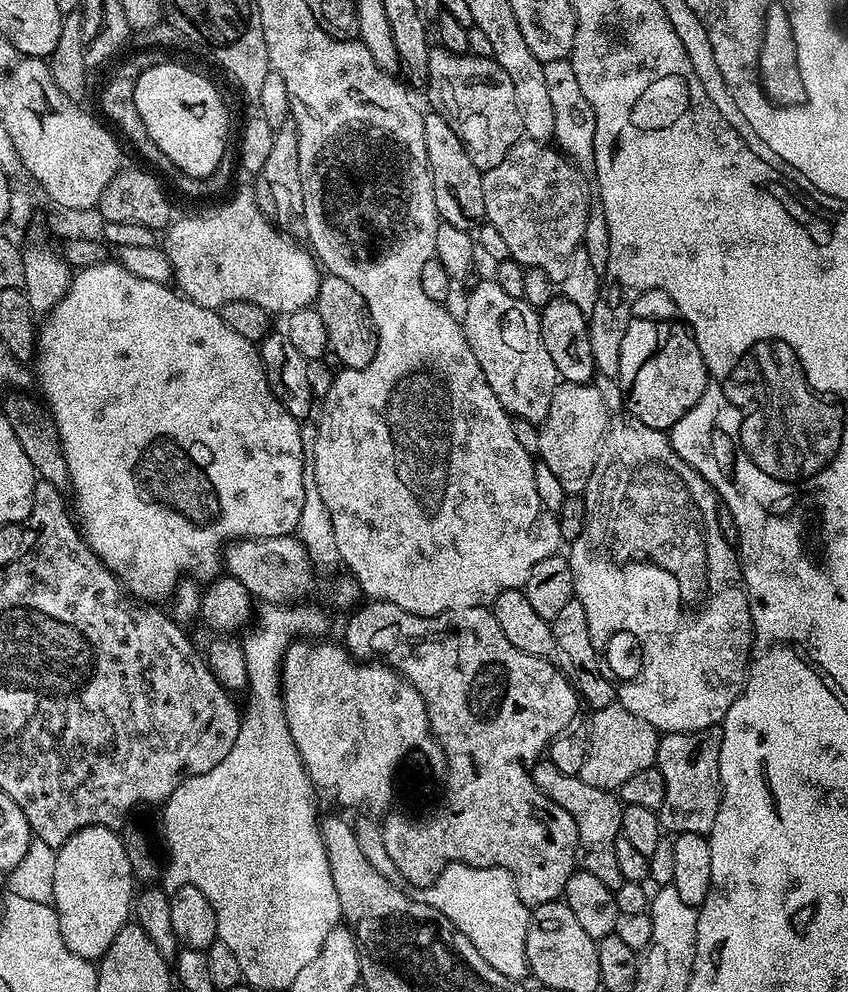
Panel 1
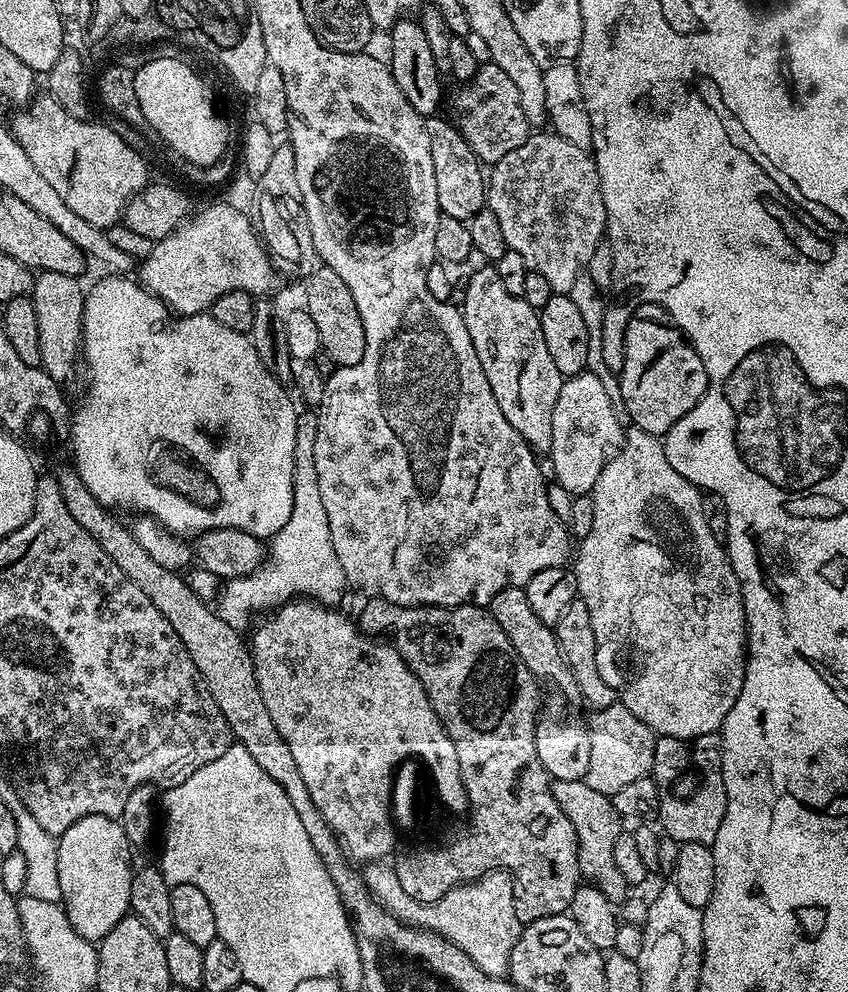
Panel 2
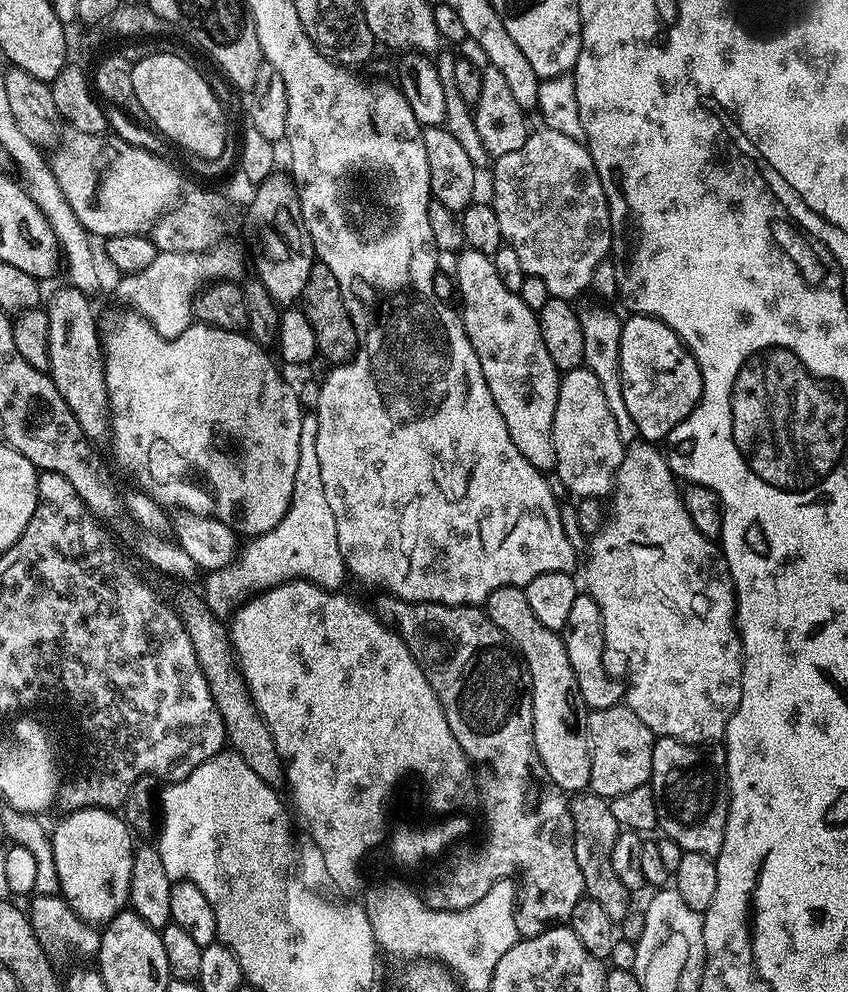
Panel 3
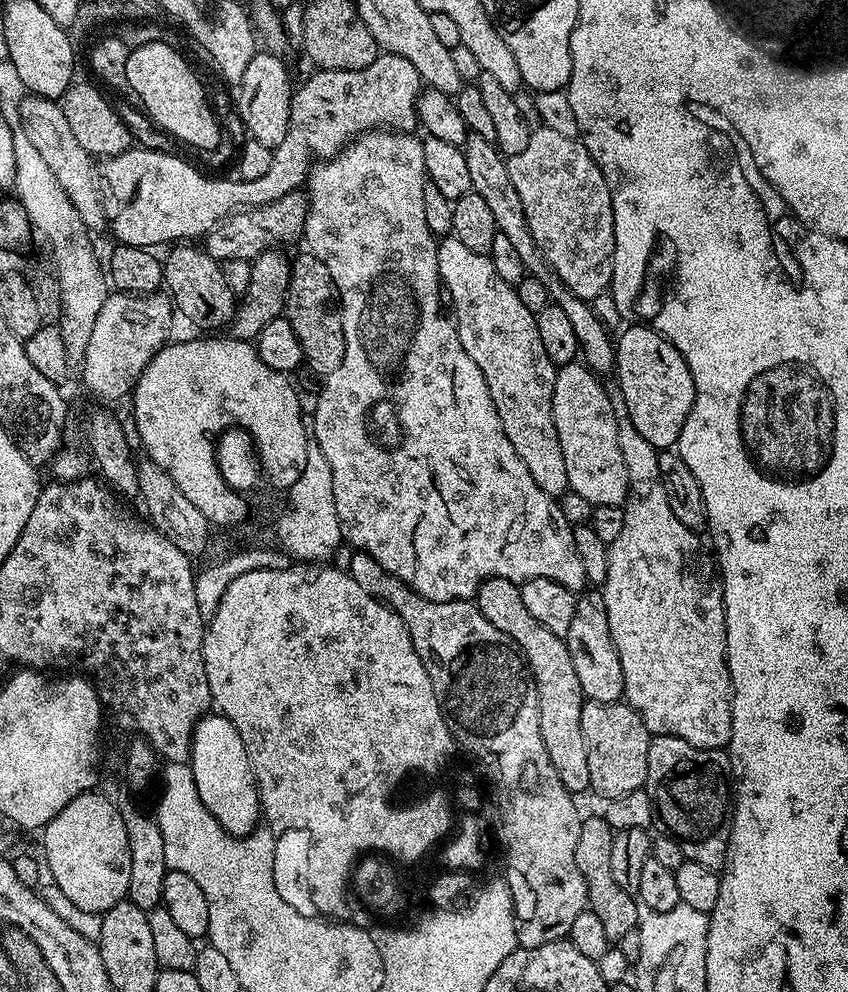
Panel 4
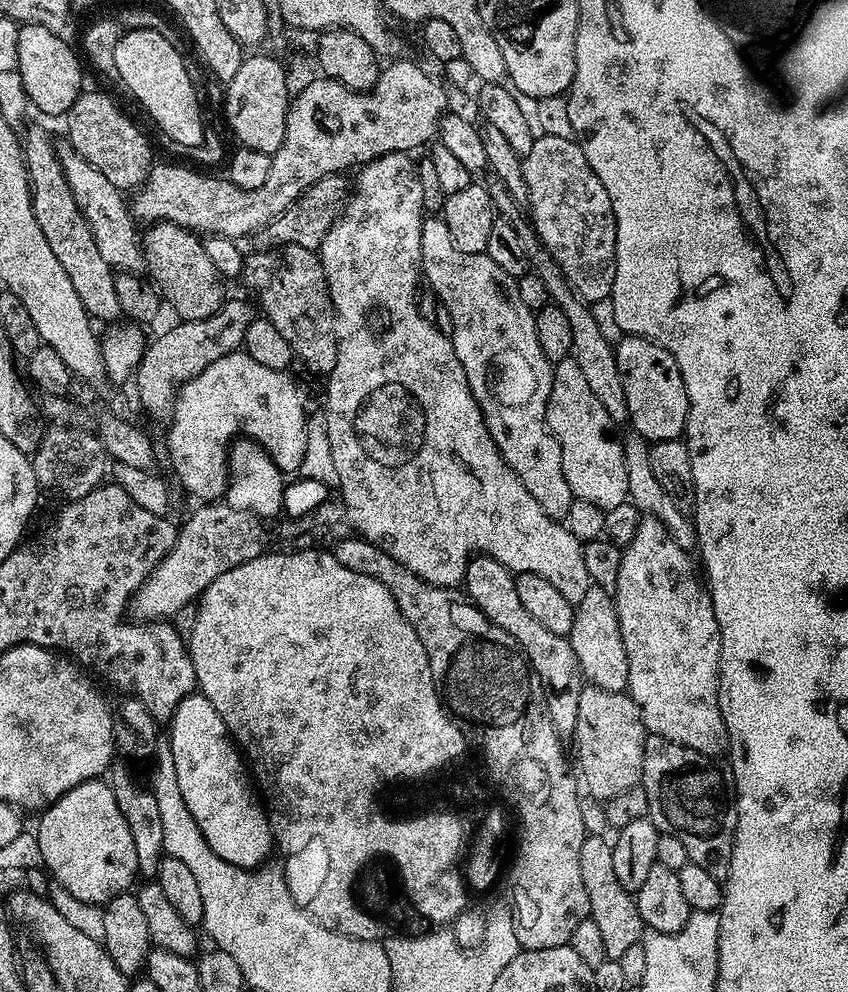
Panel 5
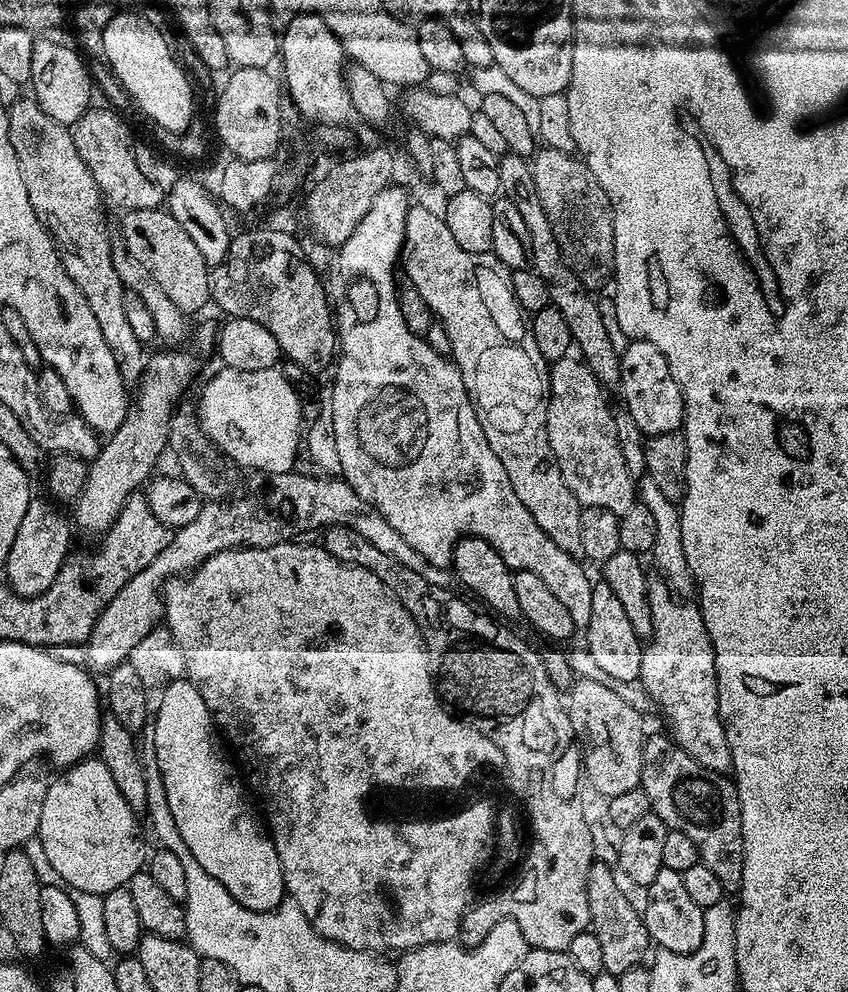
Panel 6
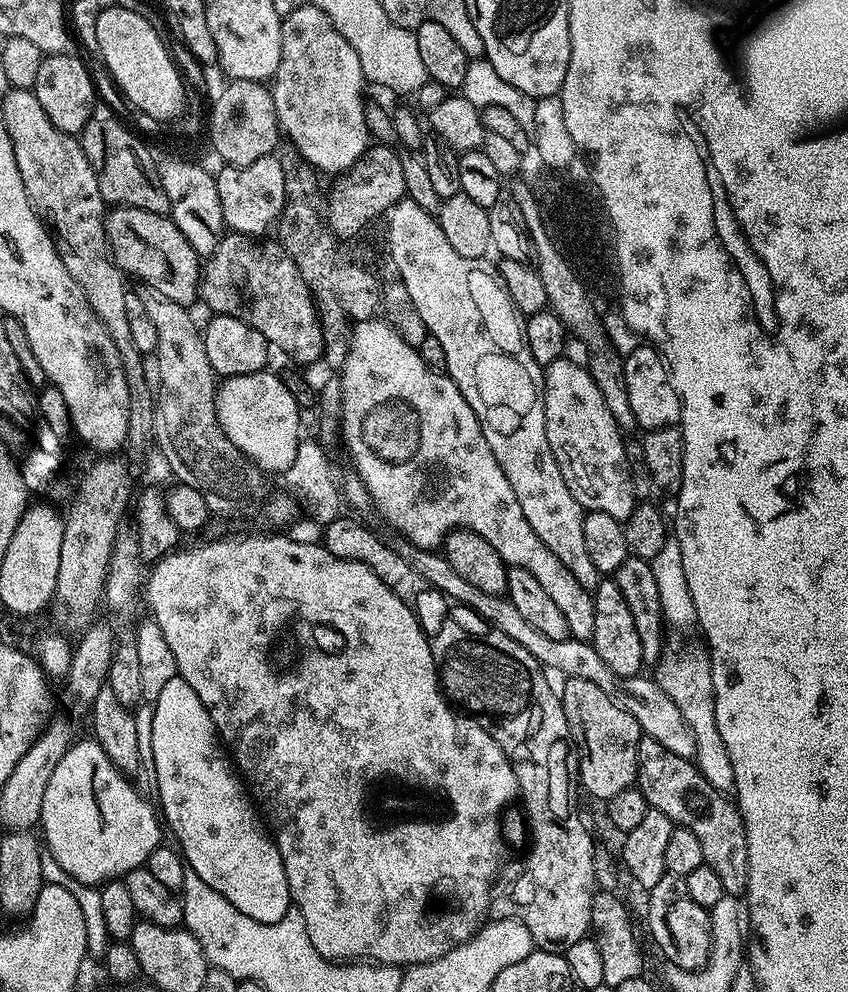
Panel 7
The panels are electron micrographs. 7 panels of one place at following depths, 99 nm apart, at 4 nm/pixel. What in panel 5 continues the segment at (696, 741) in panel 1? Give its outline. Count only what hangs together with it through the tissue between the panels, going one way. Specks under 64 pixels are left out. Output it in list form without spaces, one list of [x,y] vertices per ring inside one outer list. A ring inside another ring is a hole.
[[[645,735],[642,778],[640,784],[646,790],[648,803],[647,819],[654,822],[659,832],[674,834],[686,845],[686,854],[691,863],[702,866],[721,882],[728,879],[730,854],[734,850],[736,833],[736,783],[731,767],[723,759],[703,756],[698,750],[690,750],[681,744],[670,742],[661,736]]]

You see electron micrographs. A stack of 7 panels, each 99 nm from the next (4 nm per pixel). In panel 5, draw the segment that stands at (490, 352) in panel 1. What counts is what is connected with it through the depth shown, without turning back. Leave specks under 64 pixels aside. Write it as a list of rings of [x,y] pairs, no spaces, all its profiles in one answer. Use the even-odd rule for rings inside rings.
[[[432,214],[425,219],[421,240],[420,267],[423,279],[436,291],[437,298],[448,307],[454,354],[458,354],[458,362],[462,362],[466,382],[476,400],[481,406],[486,405],[484,421],[490,438],[494,438],[505,462],[514,470],[514,474],[520,476],[526,490],[534,494],[534,502],[538,502],[538,506],[542,506],[548,516],[563,521],[574,497],[570,482],[566,482],[566,474],[562,474],[562,450],[548,428],[546,406],[550,398],[554,364],[546,358],[546,354],[542,354],[542,346],[538,346],[533,309],[525,306],[522,298],[518,298],[513,277],[506,275],[498,262],[491,260],[485,253],[463,253],[458,250],[446,222],[439,215]]]

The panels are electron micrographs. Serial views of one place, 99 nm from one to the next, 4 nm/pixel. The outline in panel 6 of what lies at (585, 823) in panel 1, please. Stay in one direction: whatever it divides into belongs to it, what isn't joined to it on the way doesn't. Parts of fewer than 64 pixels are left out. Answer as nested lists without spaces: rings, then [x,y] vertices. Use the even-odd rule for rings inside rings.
[[[593,862],[586,878],[586,902],[590,902],[590,930],[602,945],[602,966],[604,971],[620,976],[626,970],[641,967],[649,955],[650,937],[641,909],[628,901],[626,893],[620,889],[621,881],[608,864]],[[616,876],[617,880],[616,881]],[[620,883],[620,884],[619,884]],[[648,952],[648,953],[647,953]],[[644,955],[645,960],[644,960]]]

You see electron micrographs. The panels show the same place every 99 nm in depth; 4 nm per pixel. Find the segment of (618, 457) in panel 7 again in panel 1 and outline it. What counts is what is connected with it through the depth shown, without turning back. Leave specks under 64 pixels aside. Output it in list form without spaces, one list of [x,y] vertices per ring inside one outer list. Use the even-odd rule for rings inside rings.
[[[561,383],[550,402],[550,410],[544,423],[539,425],[540,452],[539,459],[550,466],[550,474],[562,482],[562,490],[569,494],[583,493],[590,482],[590,474],[594,474],[594,466],[598,462],[600,447],[604,435],[608,432],[610,409],[596,389],[595,383],[570,384]]]

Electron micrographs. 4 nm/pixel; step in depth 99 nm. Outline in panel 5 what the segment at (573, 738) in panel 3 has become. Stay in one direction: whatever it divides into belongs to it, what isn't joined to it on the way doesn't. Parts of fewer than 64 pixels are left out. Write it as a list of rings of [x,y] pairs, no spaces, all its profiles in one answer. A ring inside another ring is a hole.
[[[477,554],[469,560],[466,566],[462,588],[463,591],[468,591],[466,593],[467,599],[484,617],[490,622],[494,622],[494,626],[498,626],[498,630],[506,630],[506,634],[510,634],[510,638],[514,638],[514,642],[518,642],[518,646],[524,651],[526,658],[532,664],[532,669],[535,670],[542,682],[544,693],[546,694],[546,706],[548,707],[550,722],[554,726],[554,730],[562,738],[571,737],[578,726],[578,698],[582,698],[582,690],[586,687],[586,681],[584,679],[584,673],[580,671],[580,667],[578,666],[578,658],[574,654],[574,646],[568,641],[567,636],[559,636],[550,630],[546,630],[546,626],[541,626],[524,609],[524,605],[518,594],[516,576],[509,568],[502,566],[502,562],[498,562],[490,555]]]

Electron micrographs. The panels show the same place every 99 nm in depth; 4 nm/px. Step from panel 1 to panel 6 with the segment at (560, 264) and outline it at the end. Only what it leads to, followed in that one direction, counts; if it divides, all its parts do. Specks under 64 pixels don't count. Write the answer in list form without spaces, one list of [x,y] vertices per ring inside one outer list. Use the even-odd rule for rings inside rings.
[[[541,147],[531,161],[534,186],[538,186],[538,202],[550,218],[554,238],[562,250],[565,262],[578,274],[589,290],[597,290],[613,279],[616,271],[614,258],[614,222],[610,198],[598,186],[598,178],[590,174],[583,159],[572,152]]]

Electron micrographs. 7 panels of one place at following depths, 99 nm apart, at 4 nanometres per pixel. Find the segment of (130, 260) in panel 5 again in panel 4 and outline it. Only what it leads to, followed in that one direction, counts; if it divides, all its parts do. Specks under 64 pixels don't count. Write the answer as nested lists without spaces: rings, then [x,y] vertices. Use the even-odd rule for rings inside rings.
[[[25,95],[20,107],[20,128],[26,130],[26,138],[30,138],[34,150],[46,162],[50,174],[66,190],[66,198],[74,202],[74,210],[78,210],[78,218],[82,218],[84,225],[90,230],[105,227],[104,208],[106,212],[106,200],[102,195],[102,180],[96,177],[96,170],[92,166],[94,158],[78,143],[70,130],[70,122],[66,122],[66,114],[63,107],[57,101],[47,100],[44,96]]]

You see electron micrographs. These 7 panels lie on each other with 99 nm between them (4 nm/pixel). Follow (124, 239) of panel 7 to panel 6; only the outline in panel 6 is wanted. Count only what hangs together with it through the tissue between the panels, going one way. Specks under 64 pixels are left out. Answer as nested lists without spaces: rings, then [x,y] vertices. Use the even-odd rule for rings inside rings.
[[[163,207],[124,212],[120,220],[120,236],[124,248],[146,266],[150,278],[162,286],[170,302],[185,314],[200,312],[209,307],[212,295],[210,265],[202,258],[198,246],[194,246],[190,234],[178,226],[178,222]]]

